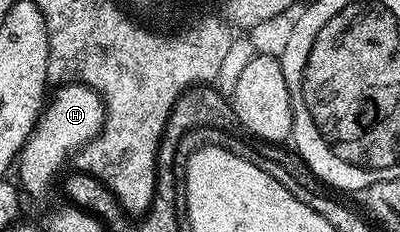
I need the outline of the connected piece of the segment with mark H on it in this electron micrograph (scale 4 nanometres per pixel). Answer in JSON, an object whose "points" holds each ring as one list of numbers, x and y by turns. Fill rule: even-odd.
{"points":[[63,84,56,90,59,91,56,92,55,99,53,94,50,101,44,105,39,121,35,123,35,131,27,137,27,143,23,145,23,151,17,159,20,167,35,166,35,170,23,170,19,174,18,181,21,186,23,181,24,191,31,190,35,186,37,193,45,193,50,188,51,181,55,177,56,179,60,177,59,169,66,162,68,165,69,155,82,150,88,142,92,142,97,137,103,128,105,103,96,90,91,90,82,84],[67,153,69,153,68,158]]}

